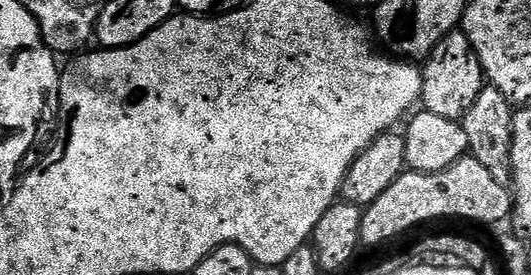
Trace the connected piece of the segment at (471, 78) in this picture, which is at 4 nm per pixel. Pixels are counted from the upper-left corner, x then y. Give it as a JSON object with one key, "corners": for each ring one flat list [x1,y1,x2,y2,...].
{"corners":[[463,31,448,33,434,47,433,52,424,62,421,78,423,87,421,88,420,104,424,112,452,121,460,121,467,115,471,103,479,99,479,91,487,84,485,72,482,71,479,59,471,47,471,39,467,39]]}

